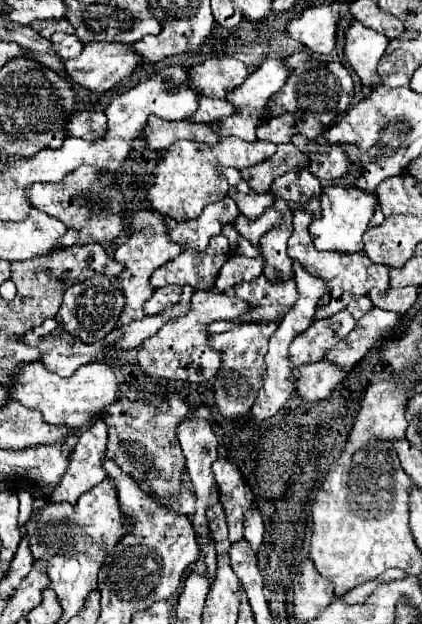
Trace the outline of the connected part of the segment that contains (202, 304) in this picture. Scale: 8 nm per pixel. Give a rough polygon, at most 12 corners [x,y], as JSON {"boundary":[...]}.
{"boundary":[[196,290],[188,314],[140,348],[146,374],[212,380],[222,354],[208,326],[252,310],[238,296]]}

